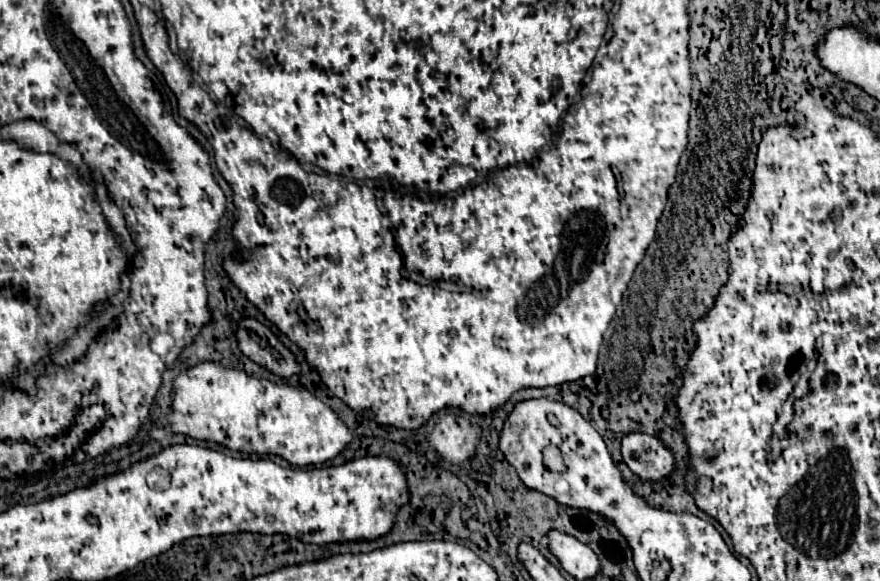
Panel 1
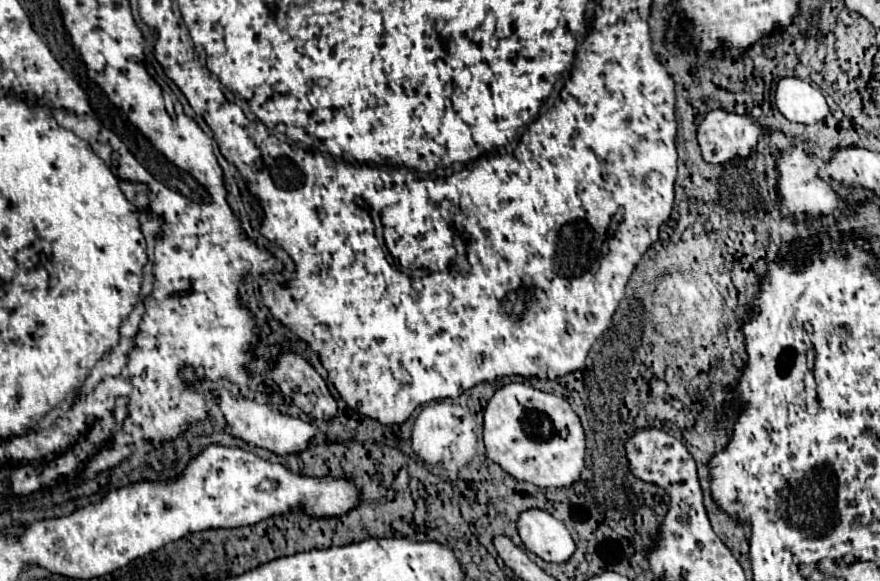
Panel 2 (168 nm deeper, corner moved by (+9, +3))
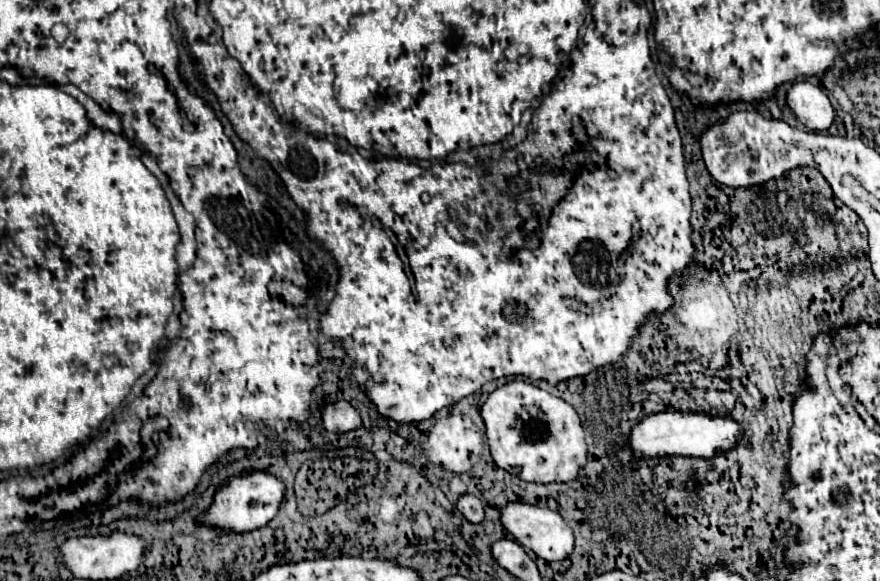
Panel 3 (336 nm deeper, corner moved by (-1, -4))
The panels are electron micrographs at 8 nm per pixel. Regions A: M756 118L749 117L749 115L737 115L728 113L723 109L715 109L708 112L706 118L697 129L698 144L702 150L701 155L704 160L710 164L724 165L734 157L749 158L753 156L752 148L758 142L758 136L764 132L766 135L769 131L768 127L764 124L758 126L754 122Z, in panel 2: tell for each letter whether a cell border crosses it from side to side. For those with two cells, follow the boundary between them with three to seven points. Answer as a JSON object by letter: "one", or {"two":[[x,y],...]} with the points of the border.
{"A":"one"}

